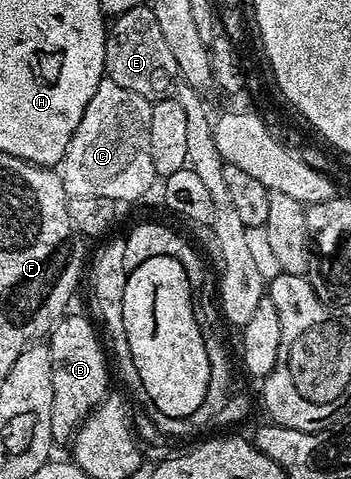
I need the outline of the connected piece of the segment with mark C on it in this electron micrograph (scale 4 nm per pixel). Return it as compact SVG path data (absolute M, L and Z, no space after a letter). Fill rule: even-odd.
M103 77L101 84L97 84L97 92L93 92L93 100L85 104L85 116L81 116L81 124L77 126L77 132L73 134L73 140L69 144L67 154L61 163L61 173L63 176L63 187L68 198L80 198L89 196L90 198L108 198L116 204L123 202L135 202L138 198L143 198L151 190L151 185L156 185L157 175L153 168L153 156L149 156L149 116L151 115L151 101L145 96L137 96L137 92L129 92L129 88L121 88L113 79Z

